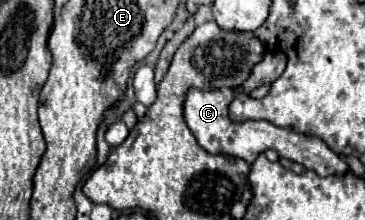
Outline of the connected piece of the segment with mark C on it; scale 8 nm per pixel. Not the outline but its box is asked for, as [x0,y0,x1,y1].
[185,88,349,176]

